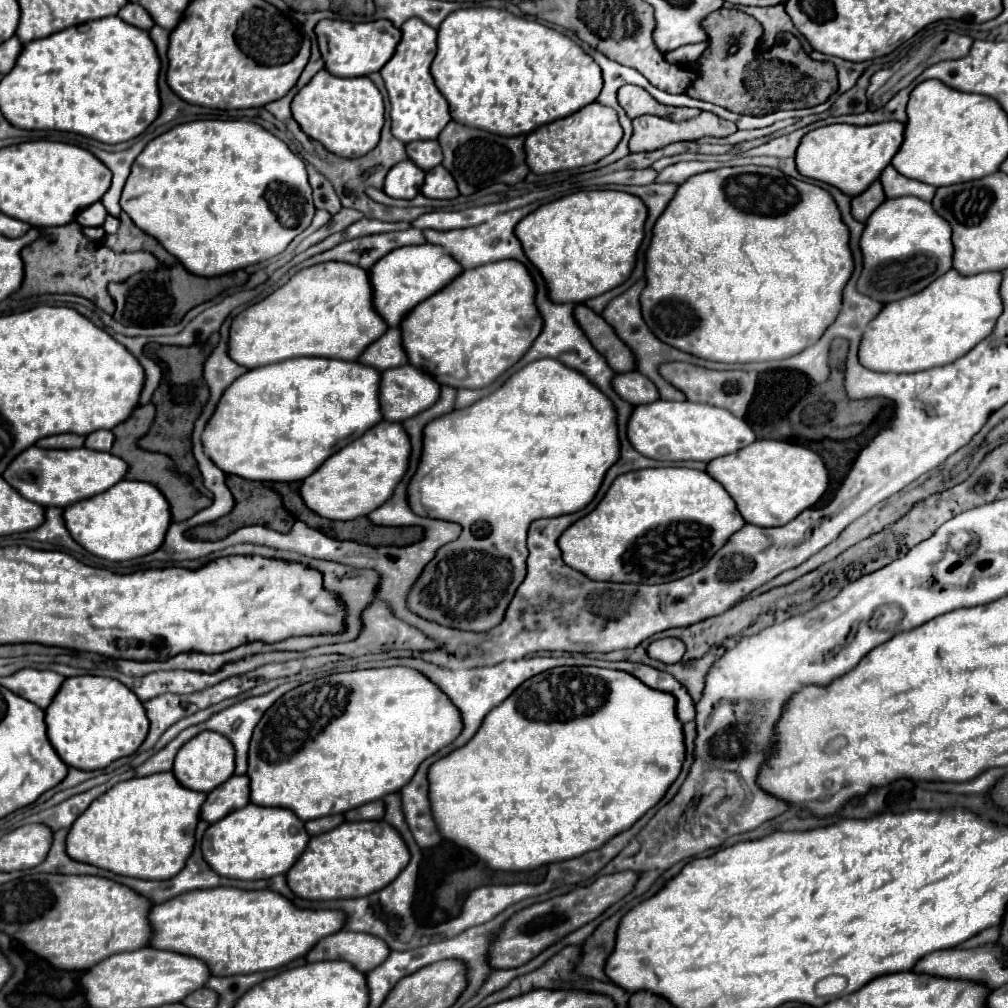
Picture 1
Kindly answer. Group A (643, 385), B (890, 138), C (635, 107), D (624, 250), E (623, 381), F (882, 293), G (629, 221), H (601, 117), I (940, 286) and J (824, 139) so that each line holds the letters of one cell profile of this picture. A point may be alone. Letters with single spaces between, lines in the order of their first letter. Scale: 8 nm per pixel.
A E
B J
C
D G
F
H
I

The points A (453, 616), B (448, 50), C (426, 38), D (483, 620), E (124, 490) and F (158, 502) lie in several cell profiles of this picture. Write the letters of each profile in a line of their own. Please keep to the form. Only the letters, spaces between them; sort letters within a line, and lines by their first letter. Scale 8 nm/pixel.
A D
B
C
E F

